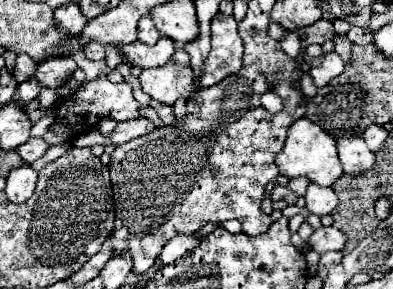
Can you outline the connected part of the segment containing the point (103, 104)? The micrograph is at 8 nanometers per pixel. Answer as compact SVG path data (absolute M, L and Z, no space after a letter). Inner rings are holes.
M100 75L92 81L84 81L76 87L70 89L70 93L66 97L62 97L56 107L54 107L54 123L50 125L50 129L44 135L44 141L48 141L48 147L54 145L72 145L80 135L84 135L86 131L94 129L98 125L100 119L110 117L114 121L128 121L128 119L138 119L140 115L140 107L136 103L136 99L132 97L132 87L130 83L110 83L106 79L106 75Z

